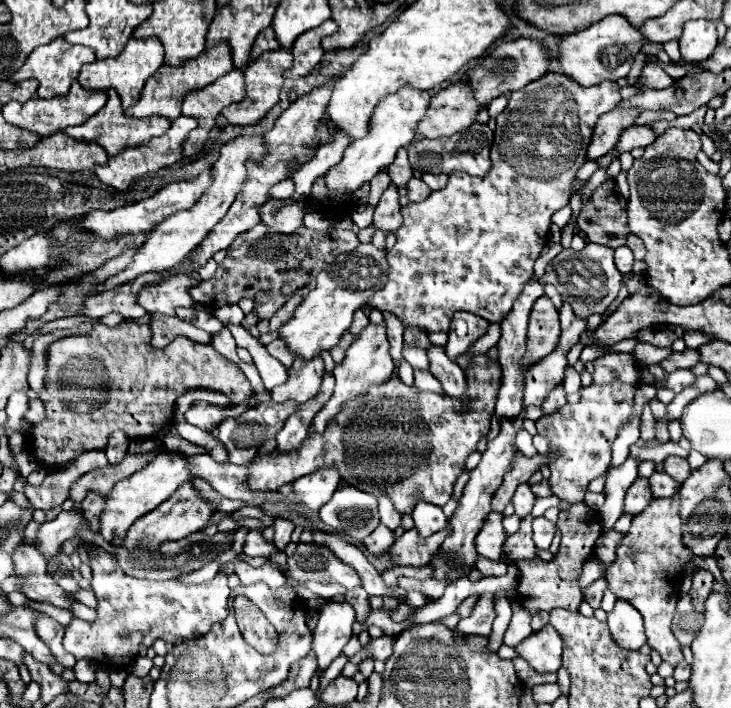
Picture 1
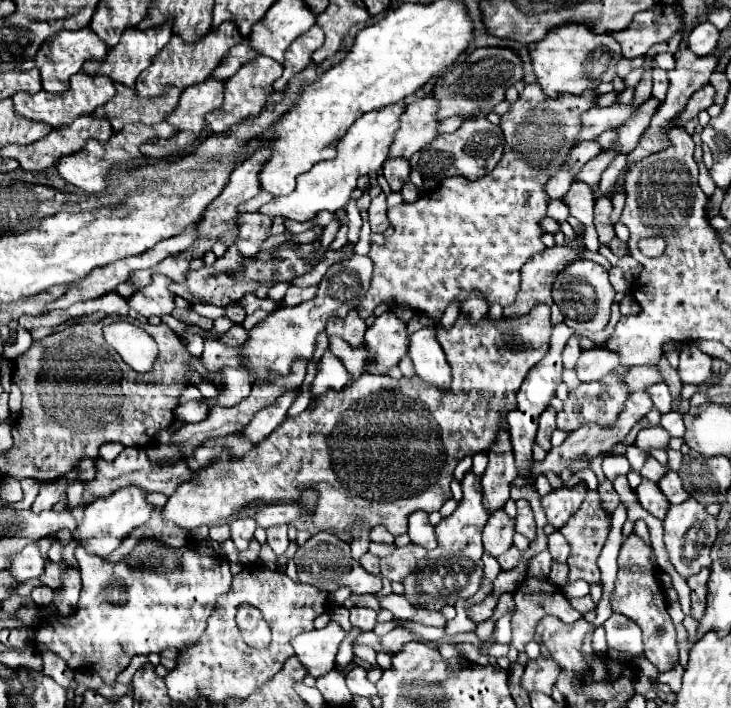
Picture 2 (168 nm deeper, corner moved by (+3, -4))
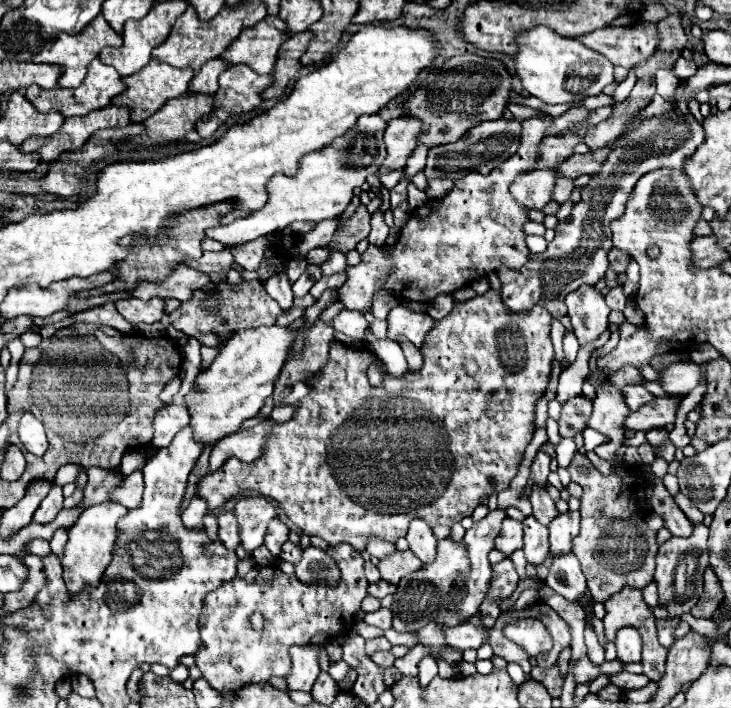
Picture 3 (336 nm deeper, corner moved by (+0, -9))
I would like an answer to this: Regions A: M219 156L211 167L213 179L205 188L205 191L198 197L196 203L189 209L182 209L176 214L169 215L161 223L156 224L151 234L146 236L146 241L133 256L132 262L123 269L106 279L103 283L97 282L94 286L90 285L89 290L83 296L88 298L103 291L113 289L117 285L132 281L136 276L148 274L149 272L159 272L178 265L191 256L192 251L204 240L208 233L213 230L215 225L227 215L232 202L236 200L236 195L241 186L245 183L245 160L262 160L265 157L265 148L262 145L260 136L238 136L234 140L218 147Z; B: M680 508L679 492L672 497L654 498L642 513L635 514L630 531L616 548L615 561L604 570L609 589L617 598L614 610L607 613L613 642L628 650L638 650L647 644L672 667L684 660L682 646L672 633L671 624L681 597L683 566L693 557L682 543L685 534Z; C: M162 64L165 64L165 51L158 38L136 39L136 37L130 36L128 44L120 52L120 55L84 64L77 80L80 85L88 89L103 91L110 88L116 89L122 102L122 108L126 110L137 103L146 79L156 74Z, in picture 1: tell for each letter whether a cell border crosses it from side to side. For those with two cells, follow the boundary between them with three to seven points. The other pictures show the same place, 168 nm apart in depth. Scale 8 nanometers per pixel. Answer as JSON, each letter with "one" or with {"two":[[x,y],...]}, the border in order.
{"A":"one","B":{"two":[[617,600],[629,602],[638,611],[643,620],[647,643]]},"C":"one"}

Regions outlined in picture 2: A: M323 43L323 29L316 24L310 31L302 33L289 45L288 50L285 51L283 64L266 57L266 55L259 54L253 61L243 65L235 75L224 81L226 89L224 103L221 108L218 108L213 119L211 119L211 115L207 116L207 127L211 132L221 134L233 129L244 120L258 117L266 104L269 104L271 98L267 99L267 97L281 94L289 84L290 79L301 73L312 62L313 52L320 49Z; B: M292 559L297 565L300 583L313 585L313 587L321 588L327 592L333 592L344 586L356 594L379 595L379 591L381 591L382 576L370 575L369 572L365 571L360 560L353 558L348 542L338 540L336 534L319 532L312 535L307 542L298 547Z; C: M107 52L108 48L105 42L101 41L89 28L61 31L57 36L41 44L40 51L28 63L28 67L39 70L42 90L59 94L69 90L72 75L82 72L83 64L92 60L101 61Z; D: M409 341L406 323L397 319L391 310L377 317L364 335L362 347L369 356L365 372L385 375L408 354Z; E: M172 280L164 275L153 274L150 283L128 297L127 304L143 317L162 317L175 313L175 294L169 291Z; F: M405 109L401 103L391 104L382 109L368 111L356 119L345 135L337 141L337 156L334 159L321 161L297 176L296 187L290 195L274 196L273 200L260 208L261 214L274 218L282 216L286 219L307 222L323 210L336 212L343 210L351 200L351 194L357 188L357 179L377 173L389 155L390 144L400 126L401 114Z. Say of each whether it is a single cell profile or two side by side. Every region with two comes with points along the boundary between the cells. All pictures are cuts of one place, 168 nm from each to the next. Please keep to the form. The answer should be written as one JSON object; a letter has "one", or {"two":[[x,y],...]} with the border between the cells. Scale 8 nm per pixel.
{"A":{"two":[[283,64],[281,74],[273,82],[273,91],[275,93]]},"B":"one","C":"one","D":"one","E":"one","F":"one"}

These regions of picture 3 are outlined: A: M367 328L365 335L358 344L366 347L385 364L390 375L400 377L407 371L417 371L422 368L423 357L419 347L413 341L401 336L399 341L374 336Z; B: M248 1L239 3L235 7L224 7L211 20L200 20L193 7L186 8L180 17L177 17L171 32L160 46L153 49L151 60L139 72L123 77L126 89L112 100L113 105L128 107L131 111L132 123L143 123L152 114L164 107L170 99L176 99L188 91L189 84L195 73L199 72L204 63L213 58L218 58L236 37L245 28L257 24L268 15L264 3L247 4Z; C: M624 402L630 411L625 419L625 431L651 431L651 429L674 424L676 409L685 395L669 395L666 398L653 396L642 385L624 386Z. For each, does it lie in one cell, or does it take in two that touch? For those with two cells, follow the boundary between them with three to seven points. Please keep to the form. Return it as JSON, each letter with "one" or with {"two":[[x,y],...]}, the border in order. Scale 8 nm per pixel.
{"A":{"two":[[397,341],[396,343],[404,356],[408,370]]},"B":{"two":[[151,59],[155,58],[177,67],[188,67],[195,72]]},"C":{"two":[[654,398],[642,404],[630,412]]}}

